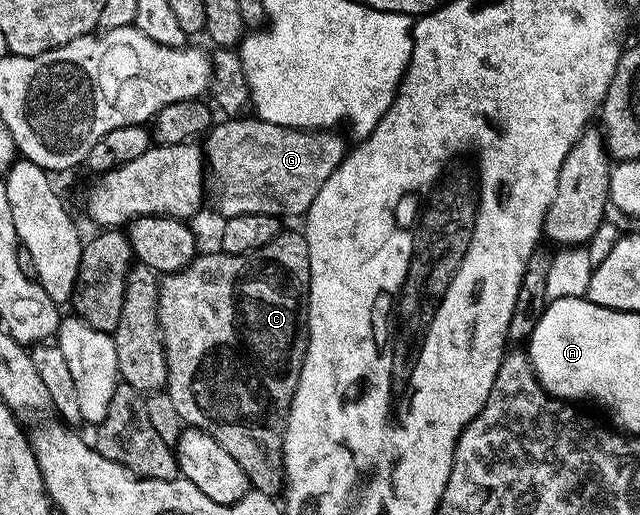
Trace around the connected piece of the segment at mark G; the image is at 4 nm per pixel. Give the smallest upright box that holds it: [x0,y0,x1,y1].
[207,117,344,217]

